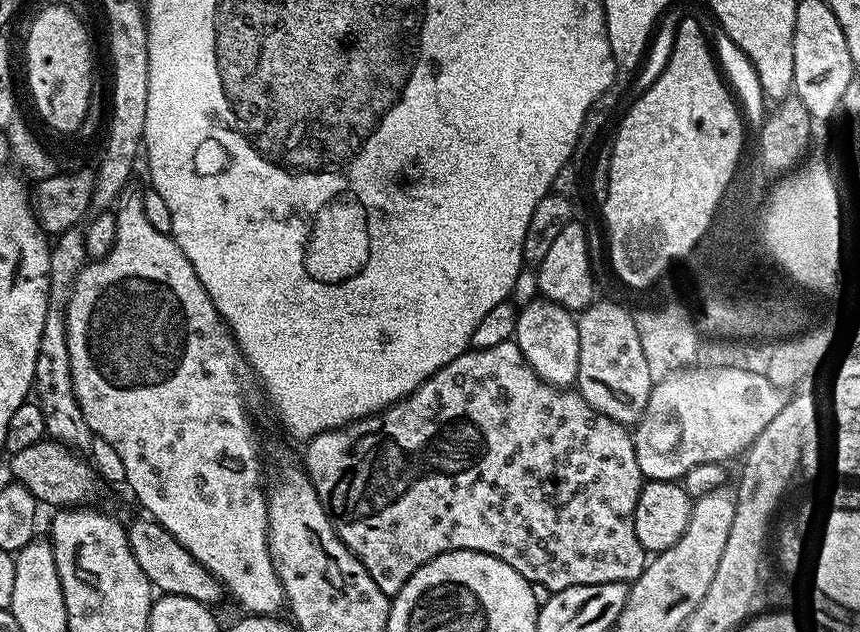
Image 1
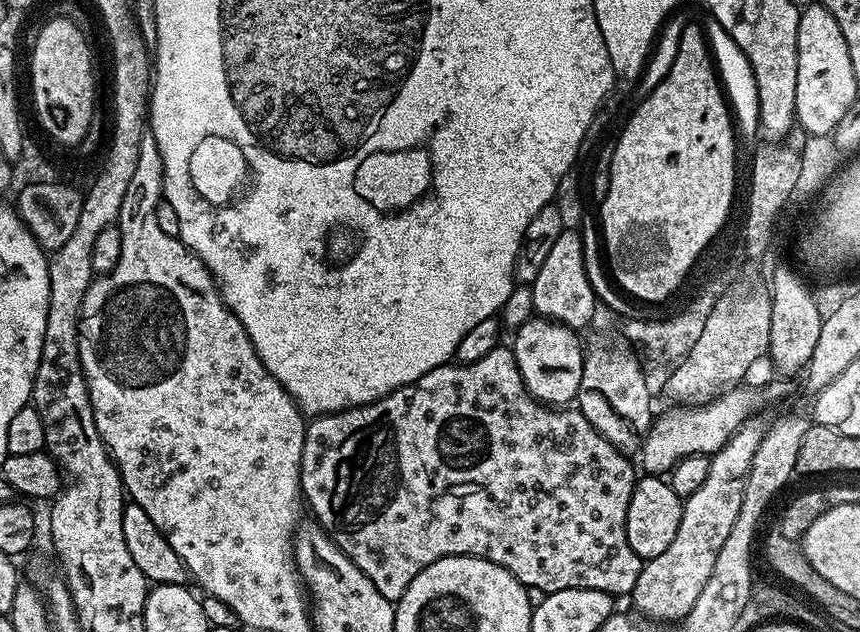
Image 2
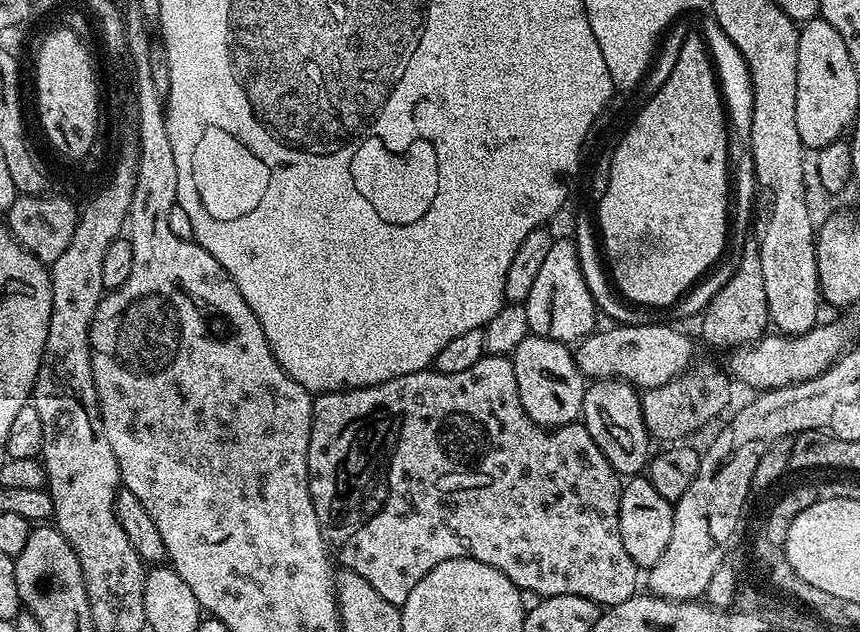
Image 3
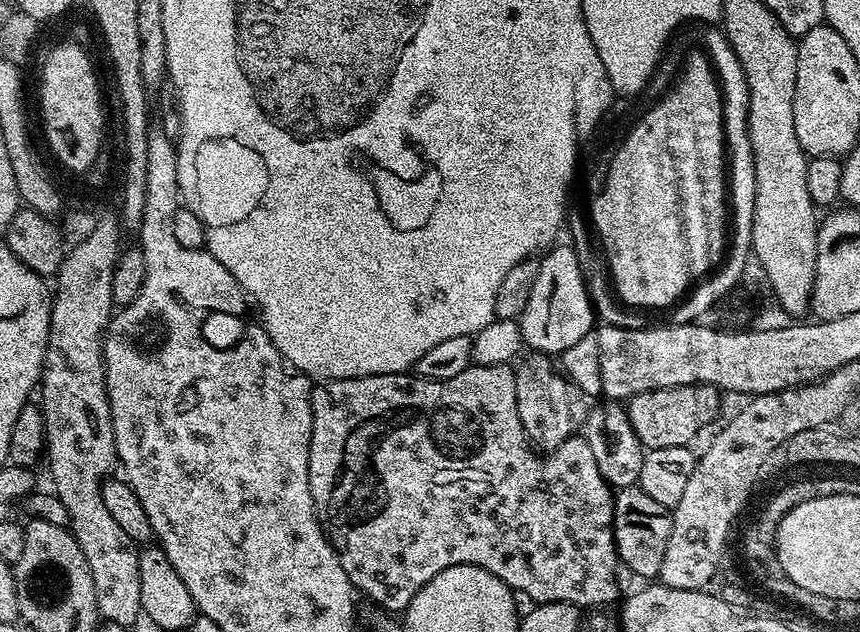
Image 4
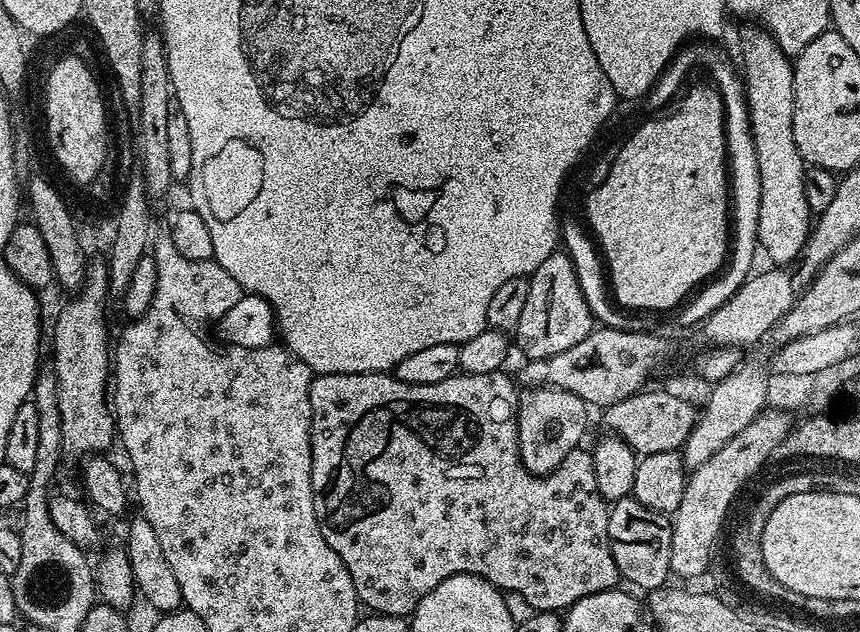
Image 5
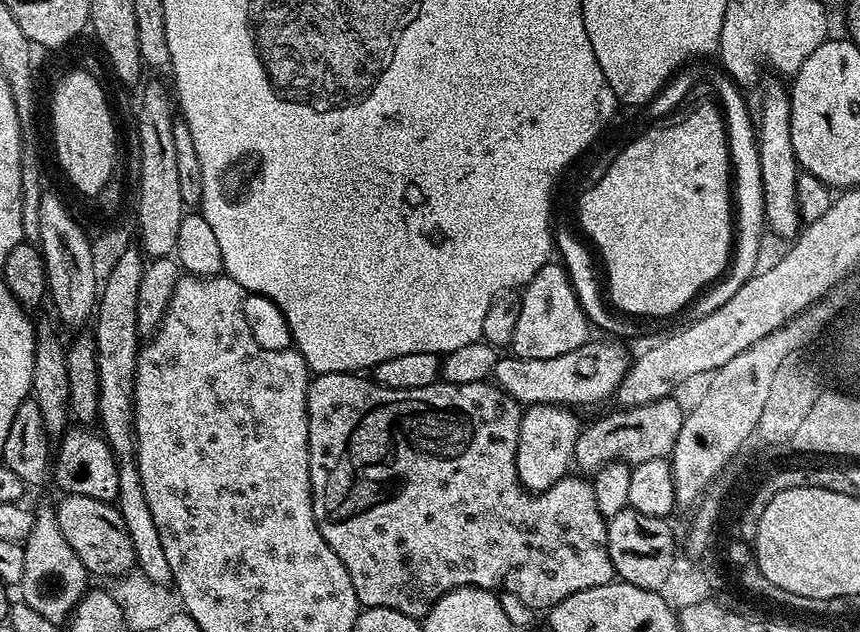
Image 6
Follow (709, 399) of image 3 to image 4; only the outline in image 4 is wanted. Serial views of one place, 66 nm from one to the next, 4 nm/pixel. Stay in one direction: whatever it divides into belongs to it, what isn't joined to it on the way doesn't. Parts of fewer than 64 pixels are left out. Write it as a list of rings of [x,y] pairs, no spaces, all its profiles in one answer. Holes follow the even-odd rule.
[[[687,384],[643,392],[627,401],[626,411],[634,432],[645,449],[688,446],[692,439],[720,412],[721,389],[713,384]]]

